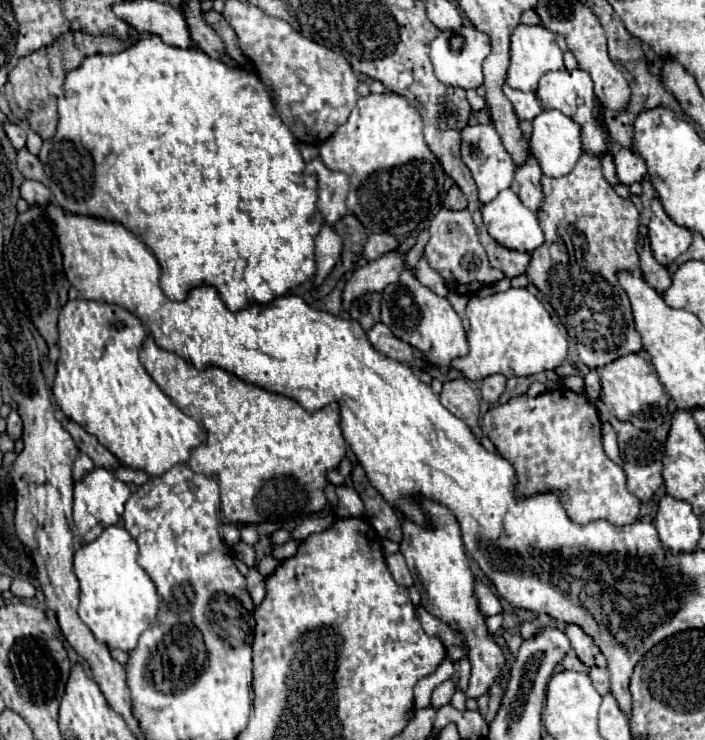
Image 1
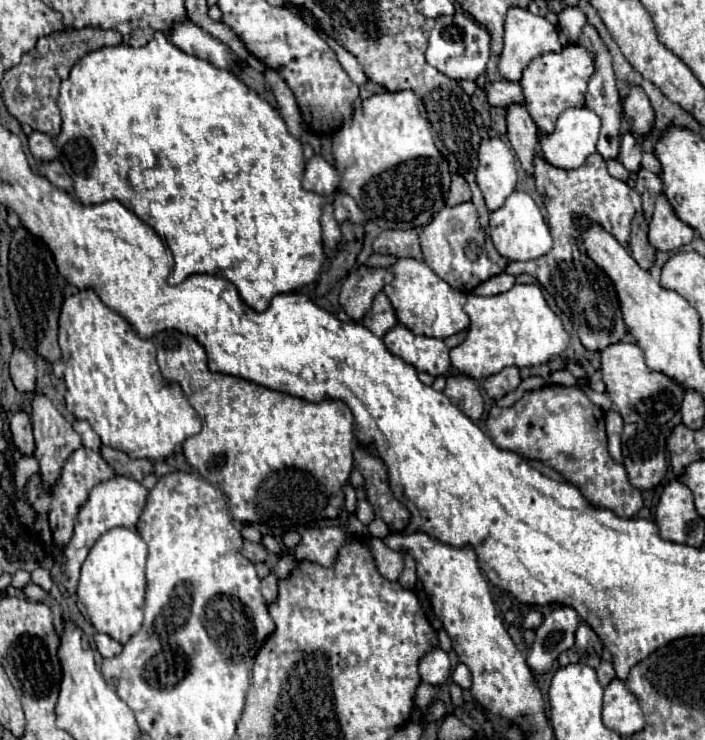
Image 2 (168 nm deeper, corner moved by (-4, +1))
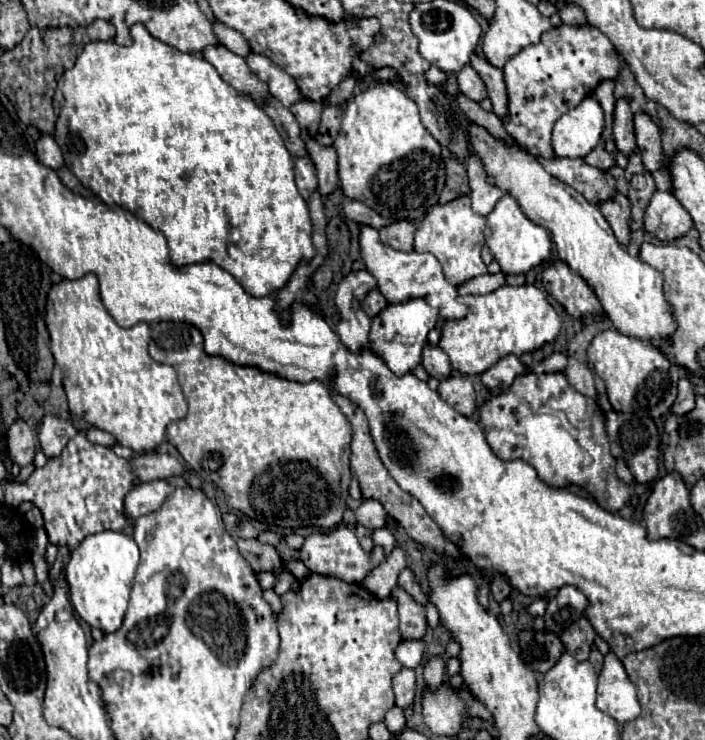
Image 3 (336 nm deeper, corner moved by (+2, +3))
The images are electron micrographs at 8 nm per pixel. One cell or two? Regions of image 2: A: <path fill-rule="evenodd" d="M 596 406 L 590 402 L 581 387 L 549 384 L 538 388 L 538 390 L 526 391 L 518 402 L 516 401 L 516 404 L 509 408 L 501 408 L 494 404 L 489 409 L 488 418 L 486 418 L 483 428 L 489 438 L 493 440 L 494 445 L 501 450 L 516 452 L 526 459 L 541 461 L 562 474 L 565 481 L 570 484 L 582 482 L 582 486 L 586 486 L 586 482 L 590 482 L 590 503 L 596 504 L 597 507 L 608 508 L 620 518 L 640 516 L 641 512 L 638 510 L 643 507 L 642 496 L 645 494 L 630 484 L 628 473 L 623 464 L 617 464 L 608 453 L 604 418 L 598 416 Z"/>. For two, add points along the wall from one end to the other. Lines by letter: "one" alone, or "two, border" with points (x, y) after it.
A: one

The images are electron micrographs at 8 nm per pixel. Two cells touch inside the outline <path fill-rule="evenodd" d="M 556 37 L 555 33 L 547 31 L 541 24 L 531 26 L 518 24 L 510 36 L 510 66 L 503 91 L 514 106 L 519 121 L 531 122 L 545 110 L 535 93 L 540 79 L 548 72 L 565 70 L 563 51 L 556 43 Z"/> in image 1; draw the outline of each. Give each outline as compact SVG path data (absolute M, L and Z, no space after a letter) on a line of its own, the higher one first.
M521 25L514 28L510 36L510 66L506 84L511 89L536 92L540 79L548 72L565 70L563 51L556 43L556 34L539 25Z
M504 84L504 95L514 106L514 112L519 121L533 121L537 115L544 111L544 106L535 92L518 91L511 89L508 84Z

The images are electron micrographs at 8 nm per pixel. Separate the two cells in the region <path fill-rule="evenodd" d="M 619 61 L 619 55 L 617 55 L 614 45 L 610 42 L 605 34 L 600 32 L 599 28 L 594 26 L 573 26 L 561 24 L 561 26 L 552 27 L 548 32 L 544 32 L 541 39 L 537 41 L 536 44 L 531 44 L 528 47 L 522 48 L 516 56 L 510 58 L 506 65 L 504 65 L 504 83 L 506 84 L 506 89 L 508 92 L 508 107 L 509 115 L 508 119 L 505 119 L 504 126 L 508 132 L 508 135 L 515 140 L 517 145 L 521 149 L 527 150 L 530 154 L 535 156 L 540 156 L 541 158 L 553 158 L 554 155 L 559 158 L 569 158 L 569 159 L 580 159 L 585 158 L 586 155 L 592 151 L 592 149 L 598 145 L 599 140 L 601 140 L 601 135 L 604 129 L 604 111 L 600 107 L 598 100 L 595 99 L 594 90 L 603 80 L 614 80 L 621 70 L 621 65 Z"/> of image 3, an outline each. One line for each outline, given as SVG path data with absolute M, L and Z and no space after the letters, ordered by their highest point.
M561 24L544 32L536 44L522 48L516 56L504 65L504 83L508 92L508 119L504 126L508 135L515 140L521 149L541 158L553 158L551 134L554 124L563 114L576 108L584 98L593 95L594 90L603 80L614 80L621 70L619 55L614 45L599 28L594 26L573 26Z
M588 95L576 108L558 118L551 134L556 157L585 158L598 145L605 127L602 109L594 95Z

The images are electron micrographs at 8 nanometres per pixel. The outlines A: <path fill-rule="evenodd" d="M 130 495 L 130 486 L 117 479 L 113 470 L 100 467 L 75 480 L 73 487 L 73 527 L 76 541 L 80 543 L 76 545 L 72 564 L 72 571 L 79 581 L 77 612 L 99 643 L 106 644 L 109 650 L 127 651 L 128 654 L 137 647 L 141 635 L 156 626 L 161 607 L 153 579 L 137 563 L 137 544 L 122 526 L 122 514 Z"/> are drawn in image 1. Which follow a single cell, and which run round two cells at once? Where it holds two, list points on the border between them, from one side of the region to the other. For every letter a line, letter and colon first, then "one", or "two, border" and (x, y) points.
A: two, border (121, 523), (110, 524), (93, 540), (80, 544)

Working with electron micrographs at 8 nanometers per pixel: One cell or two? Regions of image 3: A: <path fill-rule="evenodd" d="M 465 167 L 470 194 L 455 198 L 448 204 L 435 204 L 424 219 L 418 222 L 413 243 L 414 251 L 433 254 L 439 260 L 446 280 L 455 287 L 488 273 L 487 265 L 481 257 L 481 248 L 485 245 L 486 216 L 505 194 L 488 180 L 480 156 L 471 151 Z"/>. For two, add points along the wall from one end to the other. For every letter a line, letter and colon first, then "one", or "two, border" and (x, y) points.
A: two, border (469, 194), (471, 207), (485, 217)

